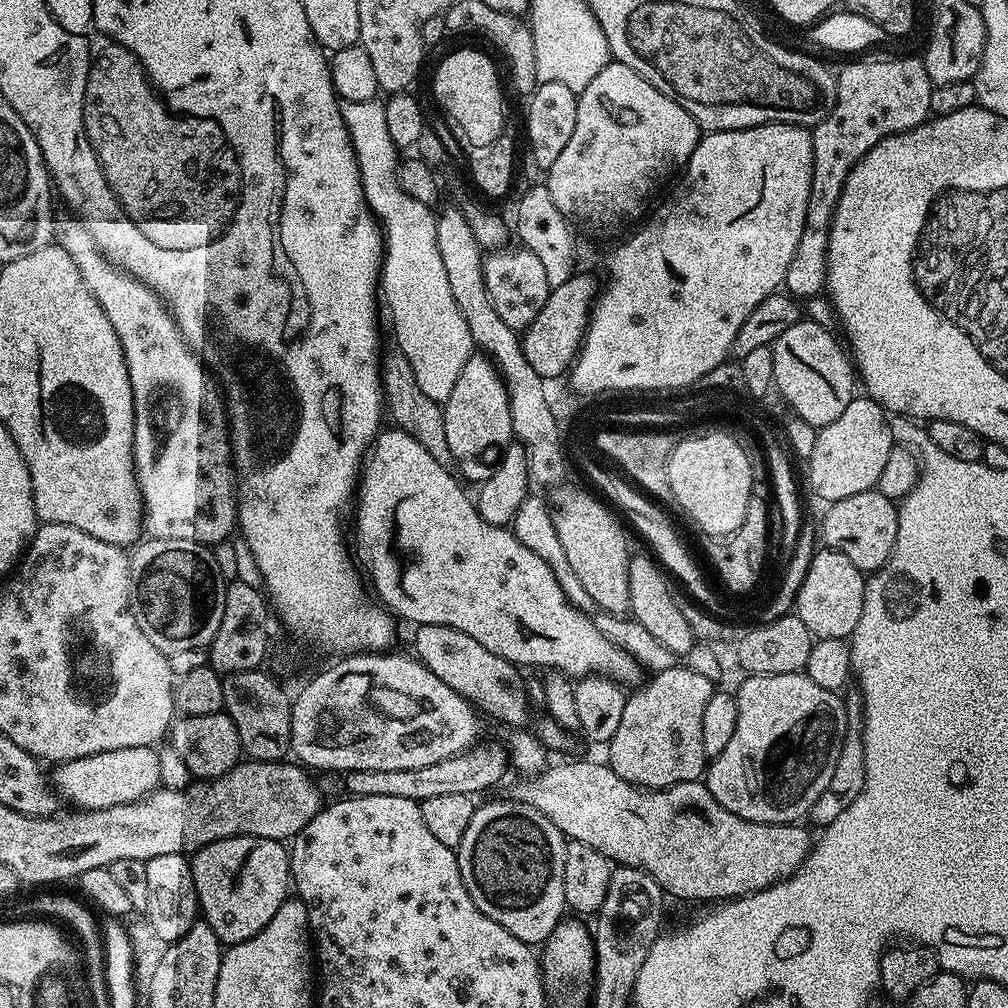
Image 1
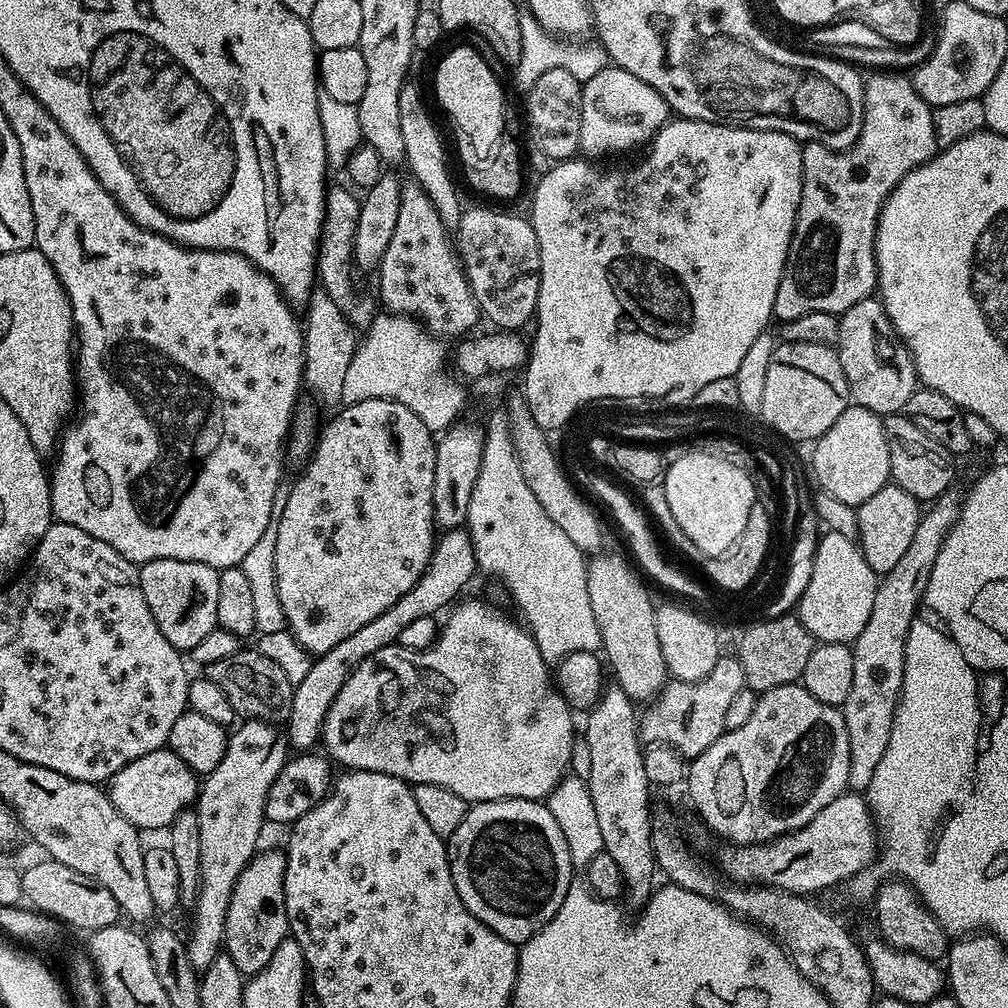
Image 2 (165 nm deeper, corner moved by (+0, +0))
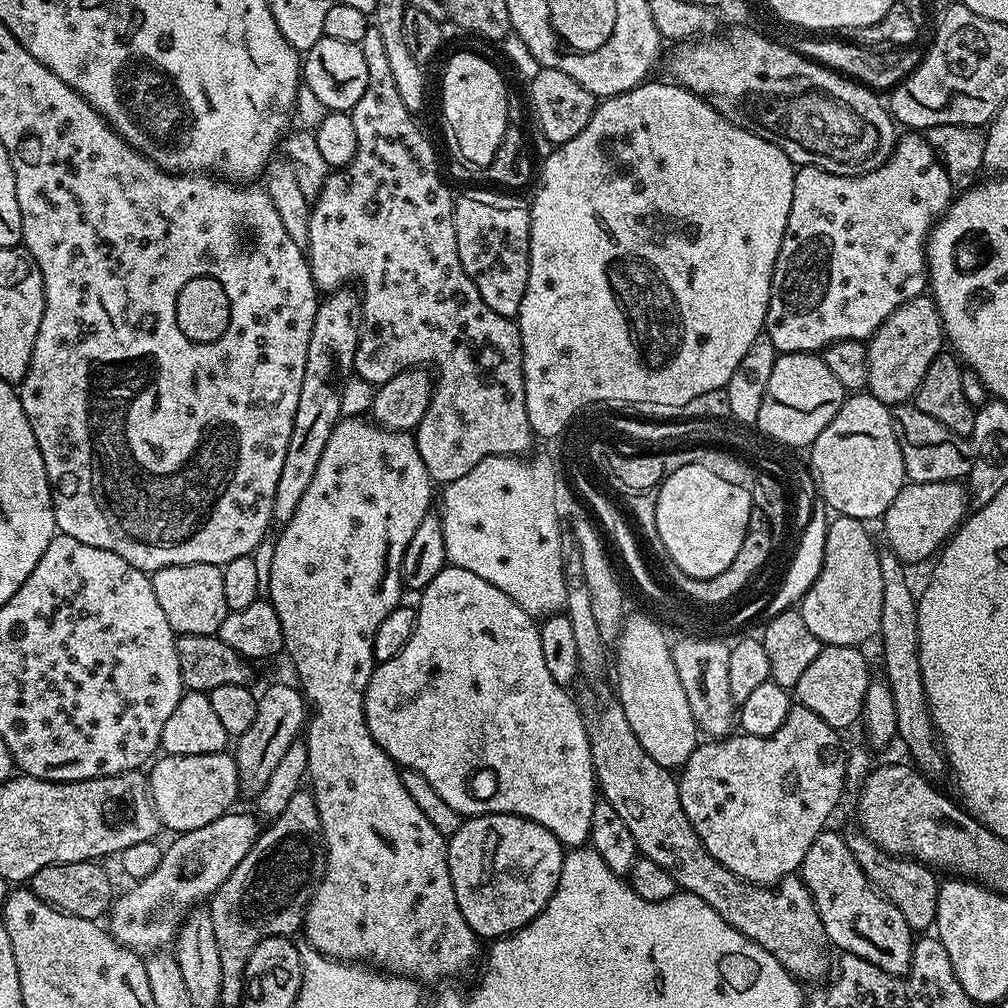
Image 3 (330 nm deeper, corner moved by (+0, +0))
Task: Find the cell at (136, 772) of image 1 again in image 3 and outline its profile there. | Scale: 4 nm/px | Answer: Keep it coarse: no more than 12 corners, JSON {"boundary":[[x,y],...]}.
{"boundary":[[164,754],[147,778],[172,834],[233,811],[235,755]]}

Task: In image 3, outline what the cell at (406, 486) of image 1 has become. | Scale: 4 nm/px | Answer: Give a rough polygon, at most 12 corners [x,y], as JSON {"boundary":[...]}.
{"boundary":[[341,418],[267,599],[311,712],[303,939],[425,985],[482,940],[374,742],[374,634],[433,507],[412,432]]}

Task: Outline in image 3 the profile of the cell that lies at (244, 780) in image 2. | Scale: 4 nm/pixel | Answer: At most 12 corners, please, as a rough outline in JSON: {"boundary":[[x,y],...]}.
{"boundary":[[295,683],[261,691],[235,741],[238,778],[258,793],[305,727]]}

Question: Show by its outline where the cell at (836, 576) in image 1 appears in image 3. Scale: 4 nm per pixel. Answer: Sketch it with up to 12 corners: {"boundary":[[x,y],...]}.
{"boundary":[[829,519],[818,578],[798,604],[821,645],[880,630],[878,545]]}

